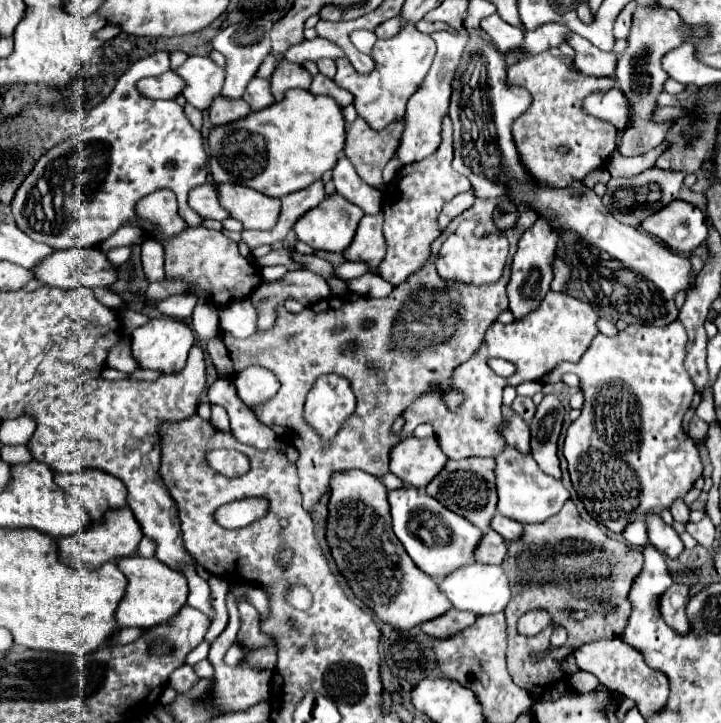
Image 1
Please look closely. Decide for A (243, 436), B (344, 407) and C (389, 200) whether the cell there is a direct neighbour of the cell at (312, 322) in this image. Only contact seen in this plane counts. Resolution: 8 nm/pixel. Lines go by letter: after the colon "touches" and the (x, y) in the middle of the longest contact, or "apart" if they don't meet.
A: touches (265, 425)
B: touches (306, 398)
C: touches (413, 273)

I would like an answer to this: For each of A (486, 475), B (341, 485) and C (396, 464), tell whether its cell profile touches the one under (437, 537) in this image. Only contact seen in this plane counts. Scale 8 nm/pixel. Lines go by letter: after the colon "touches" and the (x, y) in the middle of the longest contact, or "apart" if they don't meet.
A: touches (453, 511)
B: touches (402, 544)
C: touches (414, 486)

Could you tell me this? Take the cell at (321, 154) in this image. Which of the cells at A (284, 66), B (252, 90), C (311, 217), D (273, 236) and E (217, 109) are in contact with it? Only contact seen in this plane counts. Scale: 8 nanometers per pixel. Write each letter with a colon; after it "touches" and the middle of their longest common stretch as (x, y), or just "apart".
A: touches (290, 90)
B: touches (264, 107)
C: apart
D: touches (300, 189)
E: touches (232, 120)

